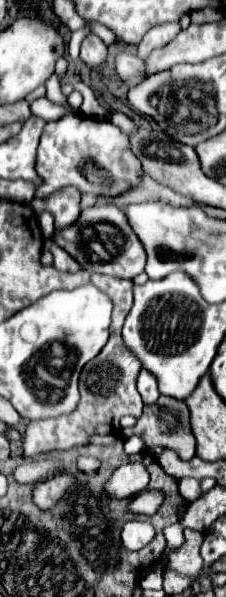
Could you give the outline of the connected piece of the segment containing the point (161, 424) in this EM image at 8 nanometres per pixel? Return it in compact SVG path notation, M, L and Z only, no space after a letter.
M160 396L158 402L154 404L146 404L142 416L138 418L136 426L132 428L124 428L122 436L130 438L132 434L140 434L146 444L152 446L164 446L164 448L172 448L180 460L190 460L194 456L194 448L196 448L196 438L190 430L190 420L188 420L188 406L182 400L170 398L170 396Z

